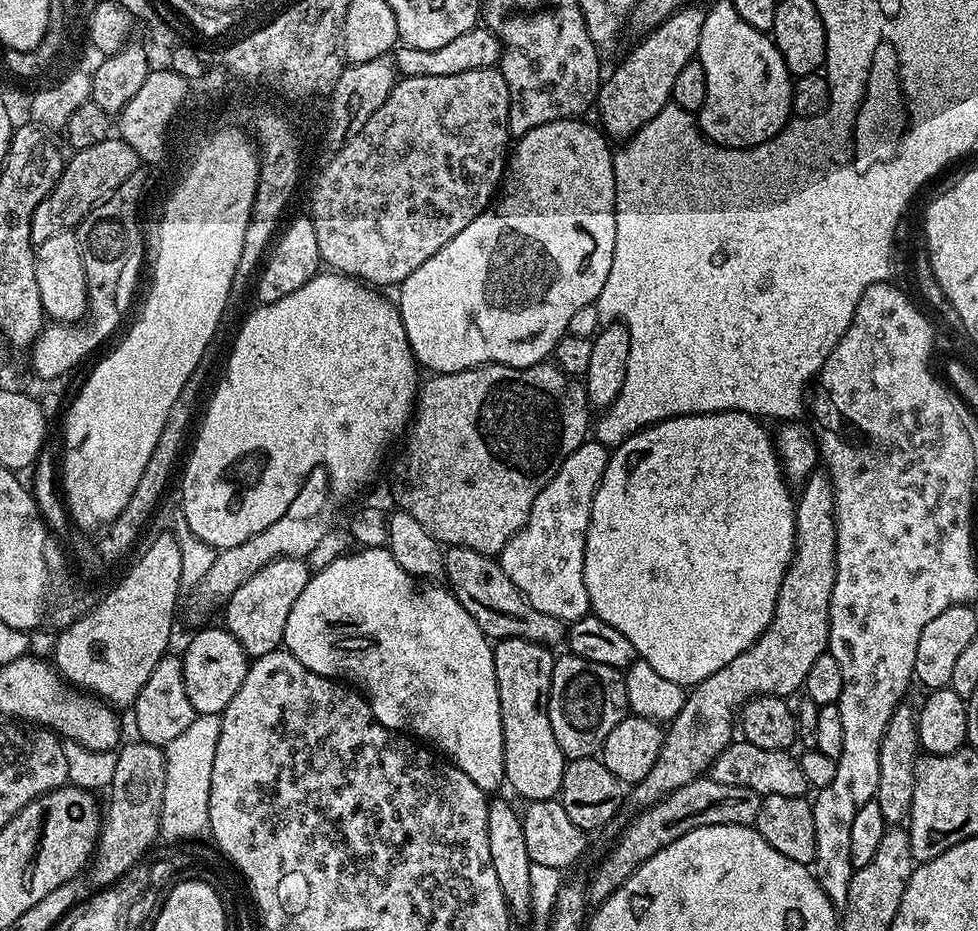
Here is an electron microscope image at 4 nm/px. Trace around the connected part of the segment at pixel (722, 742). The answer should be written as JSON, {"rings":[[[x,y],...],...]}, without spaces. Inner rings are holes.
{"rings":[[[817,470],[808,477],[806,483],[799,489],[798,499],[796,500],[796,551],[792,553],[792,563],[784,572],[782,578],[782,586],[778,590],[778,602],[776,603],[776,613],[770,622],[770,626],[764,631],[759,638],[753,642],[748,649],[742,654],[738,654],[738,658],[734,658],[734,662],[730,662],[726,666],[722,666],[722,670],[718,670],[714,674],[710,674],[710,678],[706,678],[700,684],[695,685],[685,695],[682,710],[667,725],[664,733],[664,745],[658,754],[658,762],[654,762],[654,770],[650,770],[650,774],[646,774],[646,778],[642,778],[636,784],[631,785],[630,800],[639,806],[647,806],[656,804],[664,797],[669,796],[674,790],[678,790],[682,786],[686,786],[690,782],[701,779],[711,769],[712,763],[718,758],[718,754],[722,754],[722,750],[726,750],[728,744],[733,743],[732,728],[734,732],[734,714],[739,713],[749,700],[753,700],[756,696],[782,696],[791,697],[791,692],[799,693],[804,686],[806,674],[810,674],[810,666],[814,666],[814,661],[819,656],[828,651],[828,635],[830,634],[830,626],[828,625],[828,611],[830,610],[830,594],[834,590],[834,582],[836,581],[836,507],[834,506],[834,494],[832,493],[832,485],[823,471]]]}

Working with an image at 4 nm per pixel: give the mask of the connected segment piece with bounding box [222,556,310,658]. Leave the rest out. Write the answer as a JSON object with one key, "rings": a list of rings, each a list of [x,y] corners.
{"rings":[[[281,556],[279,560],[262,566],[254,578],[242,582],[242,586],[238,586],[238,590],[234,590],[234,594],[223,605],[223,627],[238,640],[250,658],[265,656],[283,645],[290,606],[298,602],[298,594],[302,594],[310,575],[310,568],[304,564],[307,563],[303,559]]]}

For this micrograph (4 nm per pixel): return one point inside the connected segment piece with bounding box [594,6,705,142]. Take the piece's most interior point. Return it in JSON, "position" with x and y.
{"position":[641,86]}

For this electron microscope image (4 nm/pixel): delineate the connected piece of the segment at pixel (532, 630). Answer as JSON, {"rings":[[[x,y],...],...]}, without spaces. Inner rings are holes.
{"rings":[[[452,546],[444,552],[443,575],[448,576],[447,587],[458,598],[458,602],[478,622],[484,635],[493,641],[514,638],[526,638],[530,642],[556,646],[566,636],[565,621],[554,618],[550,614],[542,614],[542,610],[534,610],[530,602],[506,578],[499,559],[484,556],[478,550],[470,550]]]}

